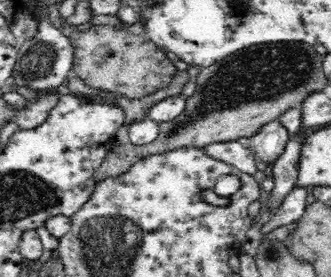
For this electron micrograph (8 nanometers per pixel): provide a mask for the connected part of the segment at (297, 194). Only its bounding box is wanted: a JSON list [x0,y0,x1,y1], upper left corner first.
[251,187,310,234]

